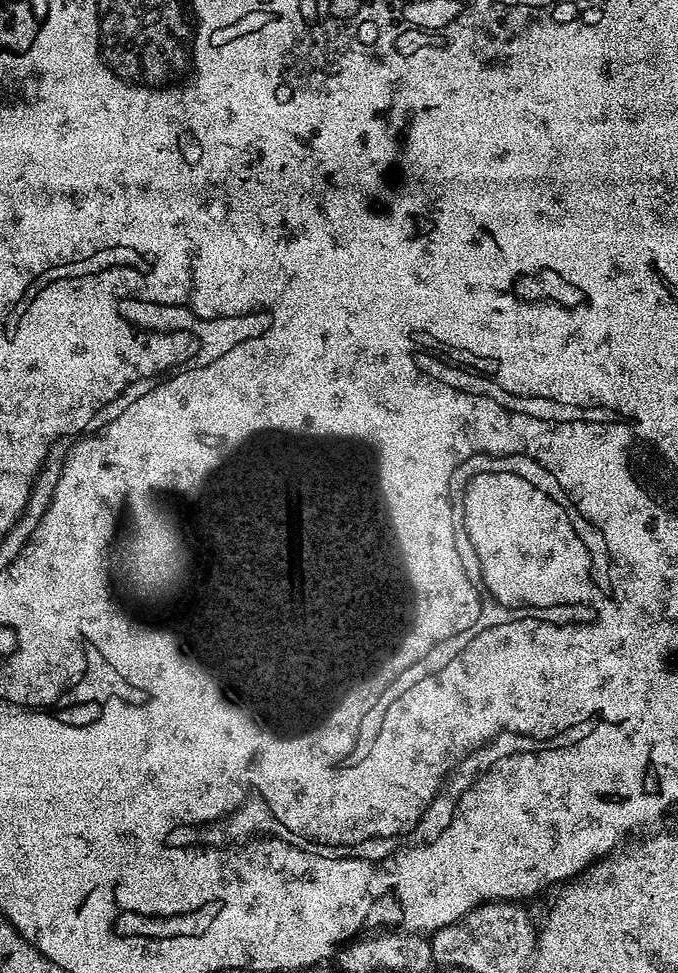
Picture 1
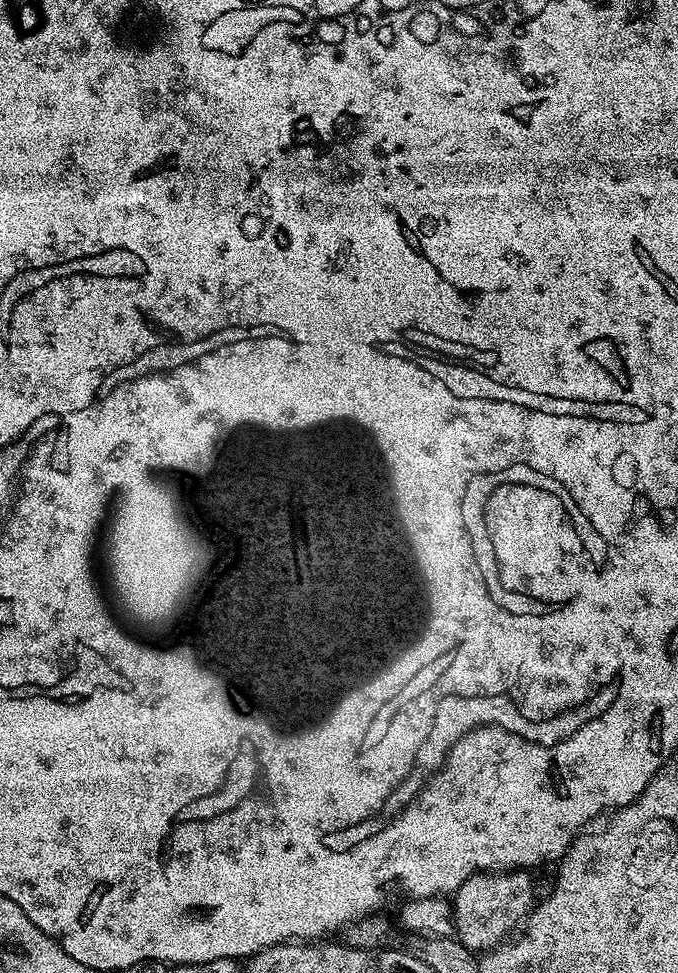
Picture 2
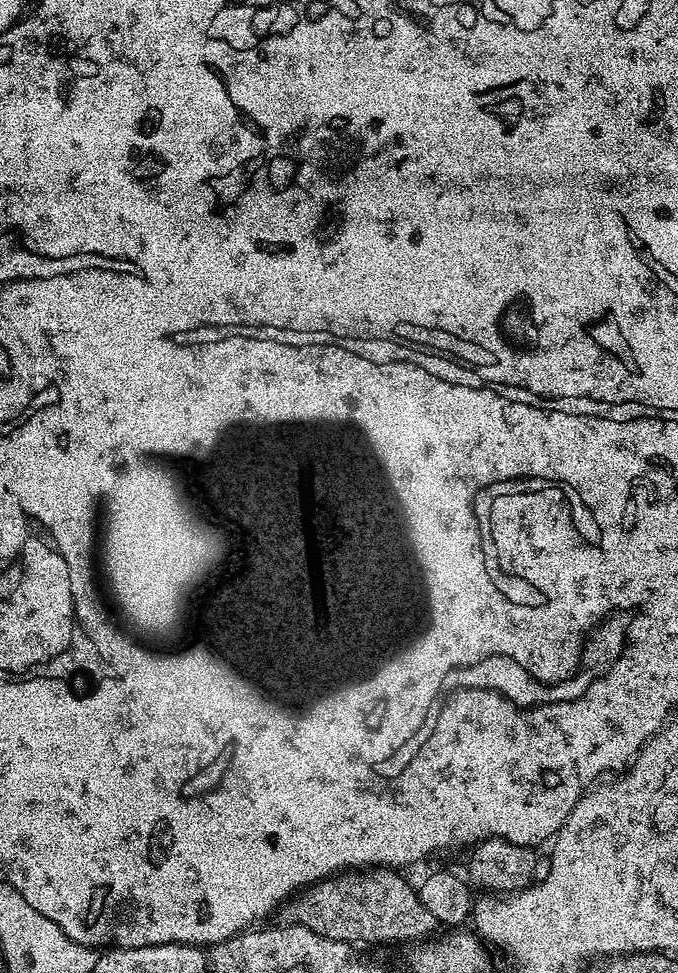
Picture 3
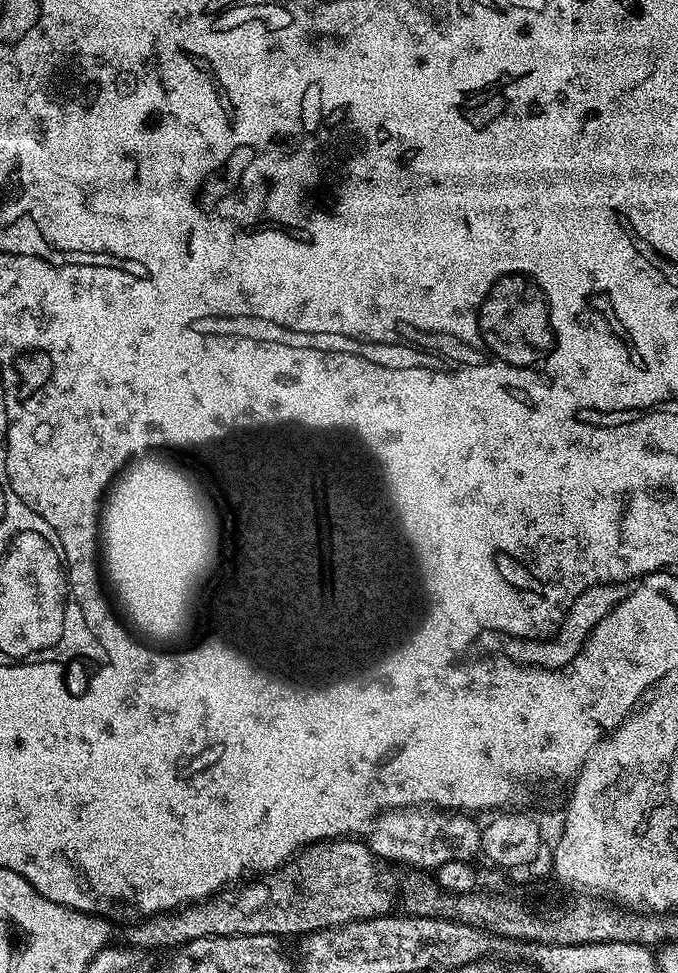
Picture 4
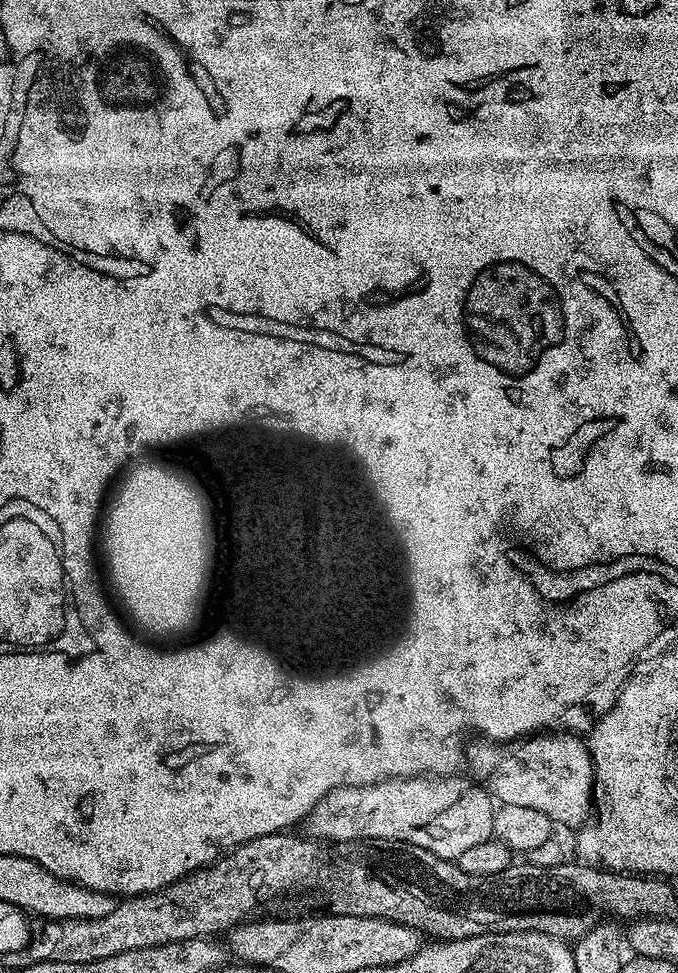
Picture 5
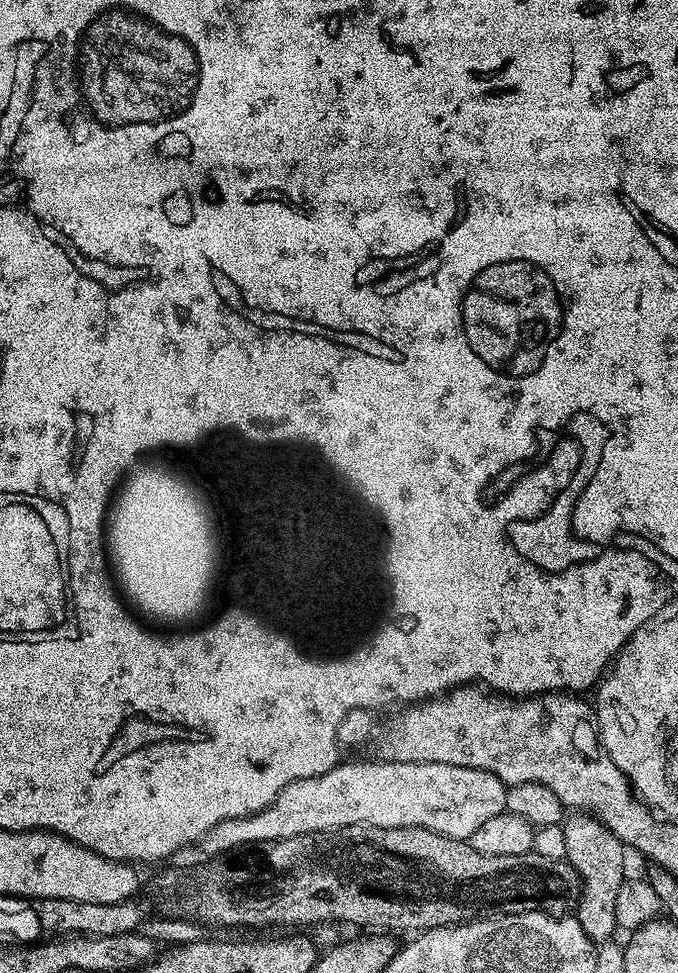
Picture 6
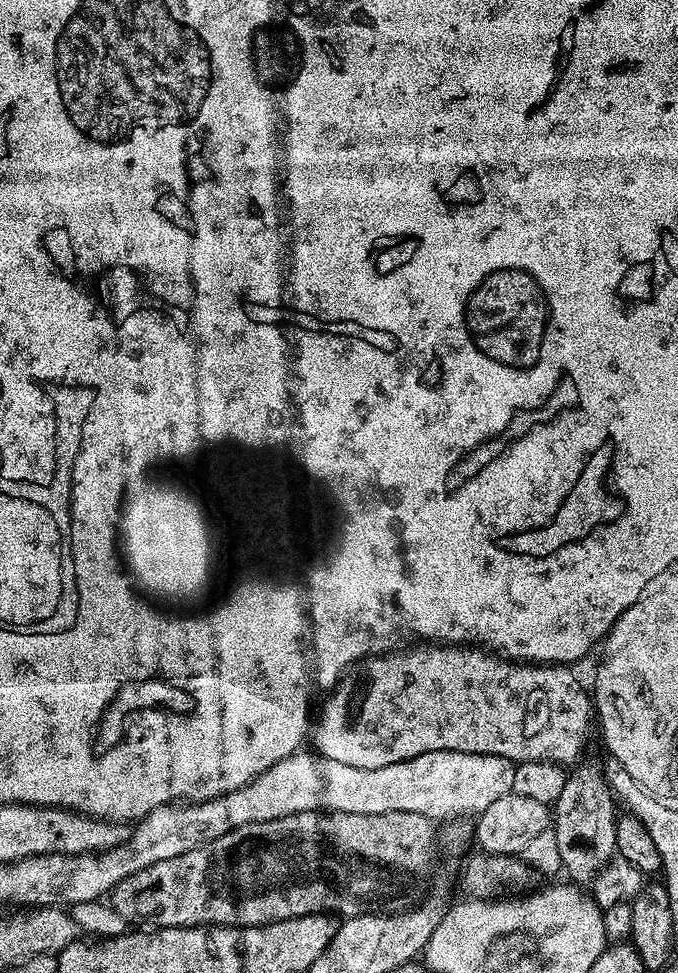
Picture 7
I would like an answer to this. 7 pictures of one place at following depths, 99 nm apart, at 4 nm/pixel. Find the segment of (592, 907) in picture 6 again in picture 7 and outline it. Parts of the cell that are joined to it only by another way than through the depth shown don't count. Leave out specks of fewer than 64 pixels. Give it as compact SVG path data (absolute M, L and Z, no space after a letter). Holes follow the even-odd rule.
M580 762L565 775L550 824L558 838L558 854L567 879L577 886L591 885L596 875L616 855L617 801L608 787L604 769L598 763Z

